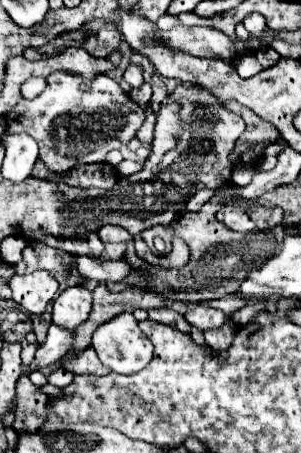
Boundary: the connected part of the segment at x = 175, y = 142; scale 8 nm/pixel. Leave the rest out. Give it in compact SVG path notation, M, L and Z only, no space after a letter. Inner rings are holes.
M182 84L162 102L162 108L160 108L158 120L156 120L154 140L152 140L152 154L146 160L146 168L142 172L124 176L124 180L128 180L128 182L156 182L158 174L160 174L158 166L160 166L162 156L176 148L172 158L174 158L174 162L182 162L176 166L182 166L182 172L188 162L192 166L190 168L192 176L188 176L188 178L194 178L192 186L196 186L196 190L198 188L214 188L214 186L230 180L232 166L230 166L228 154L242 132L244 132L244 120L238 114L232 114L226 108L222 108L220 102L210 92L206 92L198 86L184 88L184 84Z

